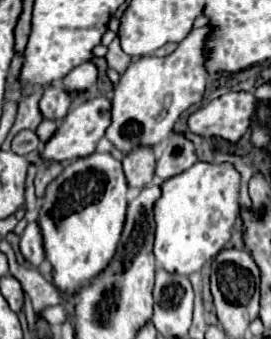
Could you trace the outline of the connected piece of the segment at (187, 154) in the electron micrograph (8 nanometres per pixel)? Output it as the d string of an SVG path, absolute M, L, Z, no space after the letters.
M171 134L171 140L163 152L163 156L157 160L155 174L161 180L173 178L175 174L181 174L183 170L189 170L197 162L195 146L185 140L181 134Z

